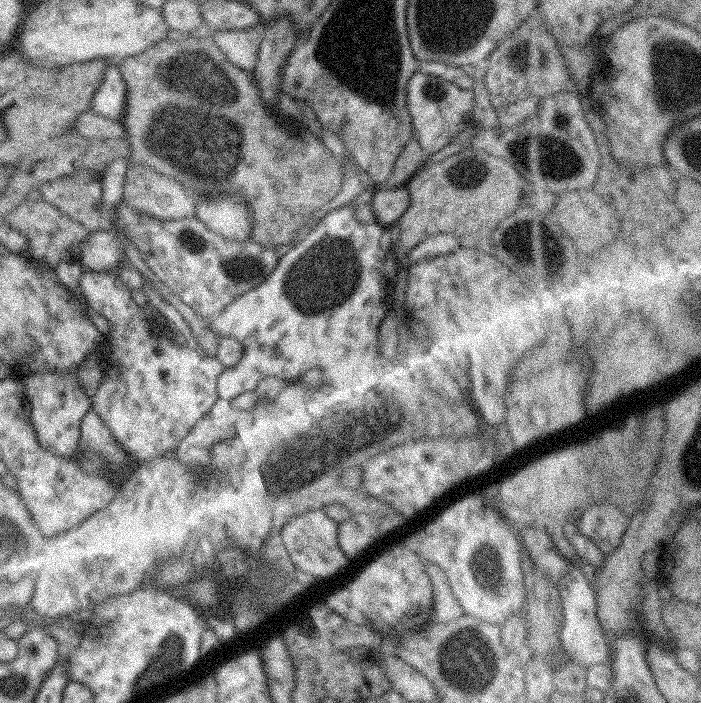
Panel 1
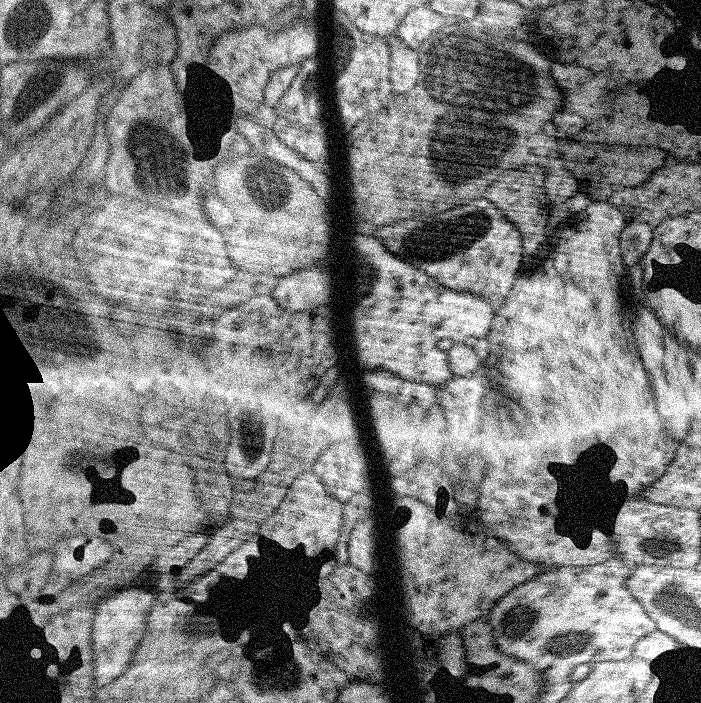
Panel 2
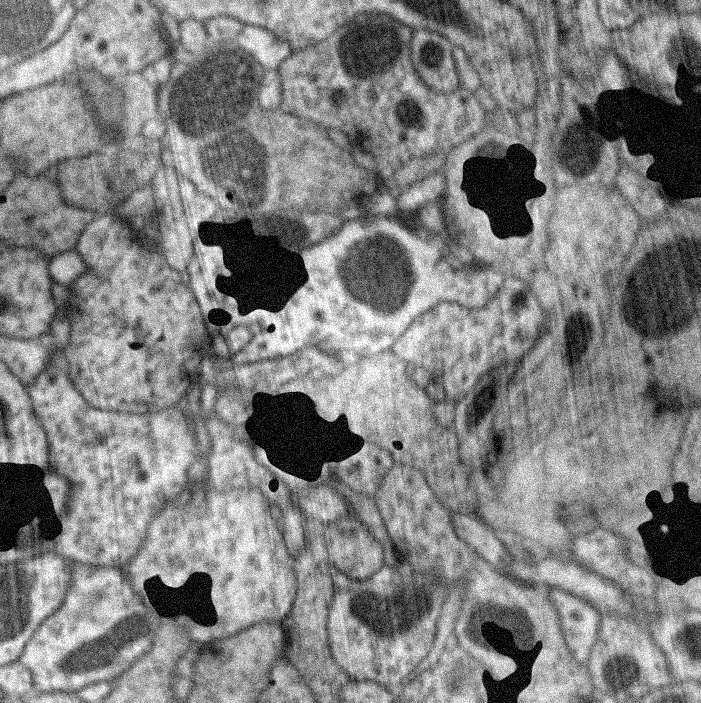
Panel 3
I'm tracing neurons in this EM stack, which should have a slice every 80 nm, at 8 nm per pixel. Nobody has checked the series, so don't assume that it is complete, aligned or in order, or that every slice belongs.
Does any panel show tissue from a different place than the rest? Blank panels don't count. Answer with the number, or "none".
none

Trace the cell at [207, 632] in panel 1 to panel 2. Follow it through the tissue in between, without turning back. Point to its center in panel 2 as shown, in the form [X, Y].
[502, 686]

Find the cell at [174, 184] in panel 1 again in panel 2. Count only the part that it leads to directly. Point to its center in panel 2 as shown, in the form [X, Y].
[519, 192]

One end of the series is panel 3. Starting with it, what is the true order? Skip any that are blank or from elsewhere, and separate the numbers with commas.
3, 2, 1

